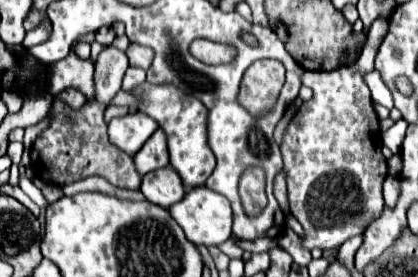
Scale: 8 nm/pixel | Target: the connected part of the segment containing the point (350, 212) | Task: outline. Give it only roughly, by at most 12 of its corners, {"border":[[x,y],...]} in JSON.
{"border":[[355,64],[305,70],[313,90],[281,144],[309,250],[383,212],[379,118]]}

